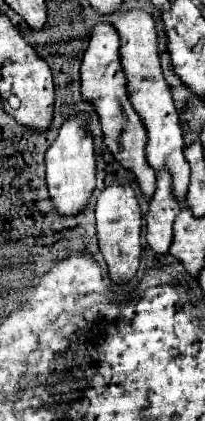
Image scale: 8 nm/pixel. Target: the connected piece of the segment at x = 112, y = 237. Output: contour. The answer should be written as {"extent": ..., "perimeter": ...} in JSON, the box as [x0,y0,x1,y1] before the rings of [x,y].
{"extent":[95,176,141,282],"perimeter":[[[117,176],[115,182],[111,182],[101,190],[95,202],[95,218],[97,218],[97,240],[101,254],[107,262],[109,276],[119,282],[131,280],[139,268],[141,256],[141,208],[125,176]]]}

